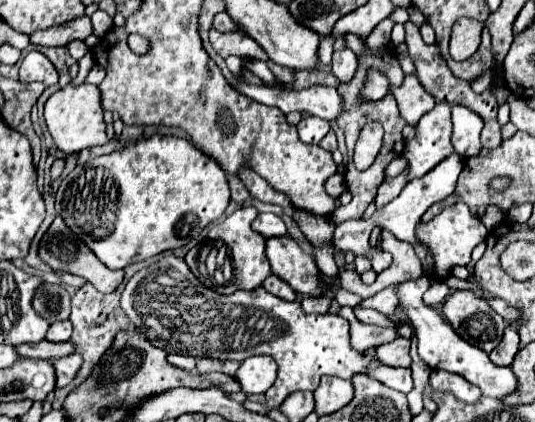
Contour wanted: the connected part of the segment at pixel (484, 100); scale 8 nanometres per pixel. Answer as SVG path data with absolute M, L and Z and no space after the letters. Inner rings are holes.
M406 22L404 28L406 28L406 44L408 44L408 52L410 52L410 58L412 58L414 66L416 66L416 76L418 76L420 84L424 86L424 90L430 92L430 94L432 94L434 98L438 98L438 100L444 100L444 102L448 102L448 104L466 106L466 108L474 110L478 116L482 116L482 120L484 120L482 148L486 148L486 150L496 148L496 146L502 142L502 138L500 138L500 124L498 124L498 120L496 120L498 104L496 104L494 94L492 94L492 92L482 92L482 94L472 92L472 88L468 86L468 82L464 82L464 80L452 76L452 72L448 70L448 66L446 66L444 58L440 56L438 48L436 48L434 44L432 44L432 46L424 44L424 40L422 40L422 36L420 36L420 30L418 30L412 22Z

